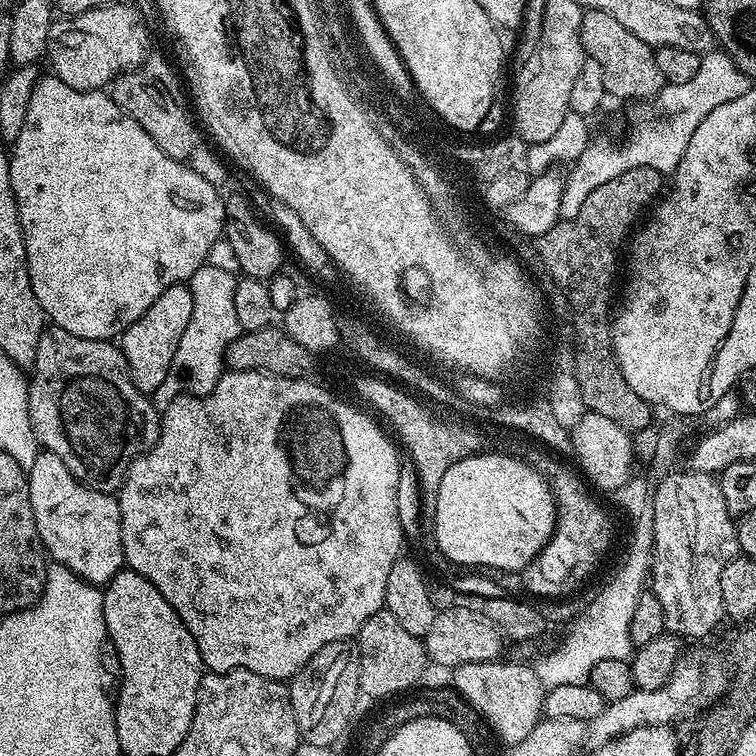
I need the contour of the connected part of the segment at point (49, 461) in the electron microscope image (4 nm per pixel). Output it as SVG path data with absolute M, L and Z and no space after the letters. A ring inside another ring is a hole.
M40 450L34 464L27 470L30 506L34 510L34 522L38 526L44 551L55 563L66 566L78 578L88 584L107 586L125 567L122 550L122 522L120 521L120 501L111 492L99 492L74 478L66 470L66 462L58 454Z

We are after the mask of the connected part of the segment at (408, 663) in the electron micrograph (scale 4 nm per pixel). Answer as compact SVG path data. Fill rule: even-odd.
M386 610L366 618L366 622L360 627L354 639L360 651L360 669L358 670L360 691L365 697L373 696L376 700L382 699L383 696L399 697L407 693L404 692L407 688L414 687L419 682L424 667L429 667L430 661L428 653L424 650L423 639L409 634L398 622L398 618L394 618L394 614Z

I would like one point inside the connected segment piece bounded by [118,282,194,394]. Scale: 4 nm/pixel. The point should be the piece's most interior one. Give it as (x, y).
(149, 344)

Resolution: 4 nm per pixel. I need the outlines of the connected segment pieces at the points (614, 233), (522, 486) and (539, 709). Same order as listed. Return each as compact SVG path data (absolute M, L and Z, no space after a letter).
M638 166L626 170L626 174L618 174L618 178L610 178L610 182L602 182L602 186L598 186L598 190L594 190L590 198L582 202L582 210L578 210L574 218L560 219L550 230L546 230L546 234L542 234L535 241L536 248L540 251L540 260L544 263L543 271L556 276L556 280L560 280L564 288L568 288L568 296L572 296L572 308L576 308L576 328L580 328L580 336L588 336L588 340L584 340L584 348L580 348L580 375L577 376L584 407L587 411L602 414L602 418L610 418L610 422L618 422L618 426L626 430L649 427L653 423L654 408L642 398L638 398L638 394L634 394L630 386L626 386L626 378L622 378L622 370L616 361L616 355L612 349L614 316L612 283L616 280L616 255L620 252L620 243L624 239L625 241L629 239L633 231L632 223L639 218L640 211L648 203L651 205L661 195L660 180L662 180L661 172L650 166Z
M500 450L480 452L454 462L443 474L436 498L434 541L446 559L520 574L552 536L556 524L552 489L529 461L506 455L510 454Z
M505 658L483 660L482 662L466 662L451 669L452 684L457 688L459 699L480 715L488 725L493 737L504 746L522 742L538 726L544 716L544 688L538 680L533 665L511 664Z

